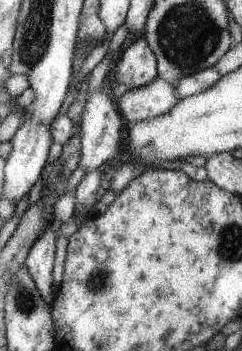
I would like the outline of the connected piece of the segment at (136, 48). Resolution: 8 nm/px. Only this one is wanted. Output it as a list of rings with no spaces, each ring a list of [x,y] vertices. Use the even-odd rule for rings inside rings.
[[[142,33],[133,43],[131,43],[126,50],[123,51],[119,65],[119,81],[118,83],[125,84],[128,90],[139,88],[153,81],[159,77],[159,69],[157,64],[156,52],[149,44],[145,33]]]

